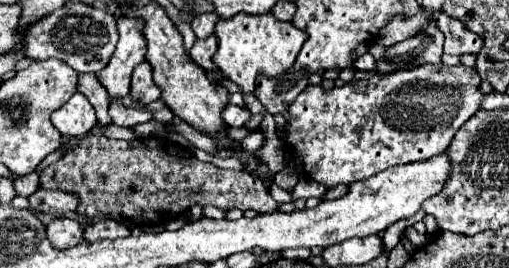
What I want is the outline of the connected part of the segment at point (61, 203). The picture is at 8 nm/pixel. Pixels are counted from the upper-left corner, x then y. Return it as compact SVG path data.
M37 189L33 195L29 195L29 203L35 211L45 211L49 215L61 217L69 211L77 209L79 199L71 193L63 191L47 191L47 189Z

